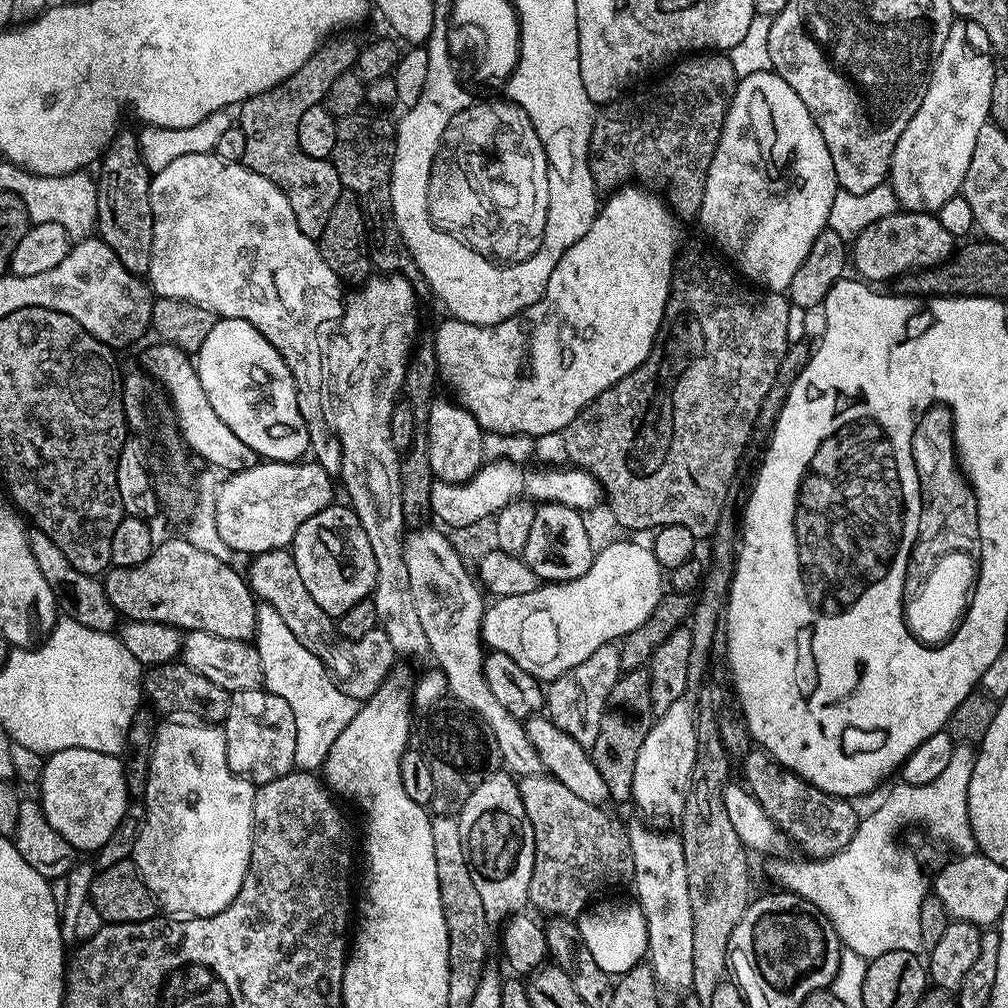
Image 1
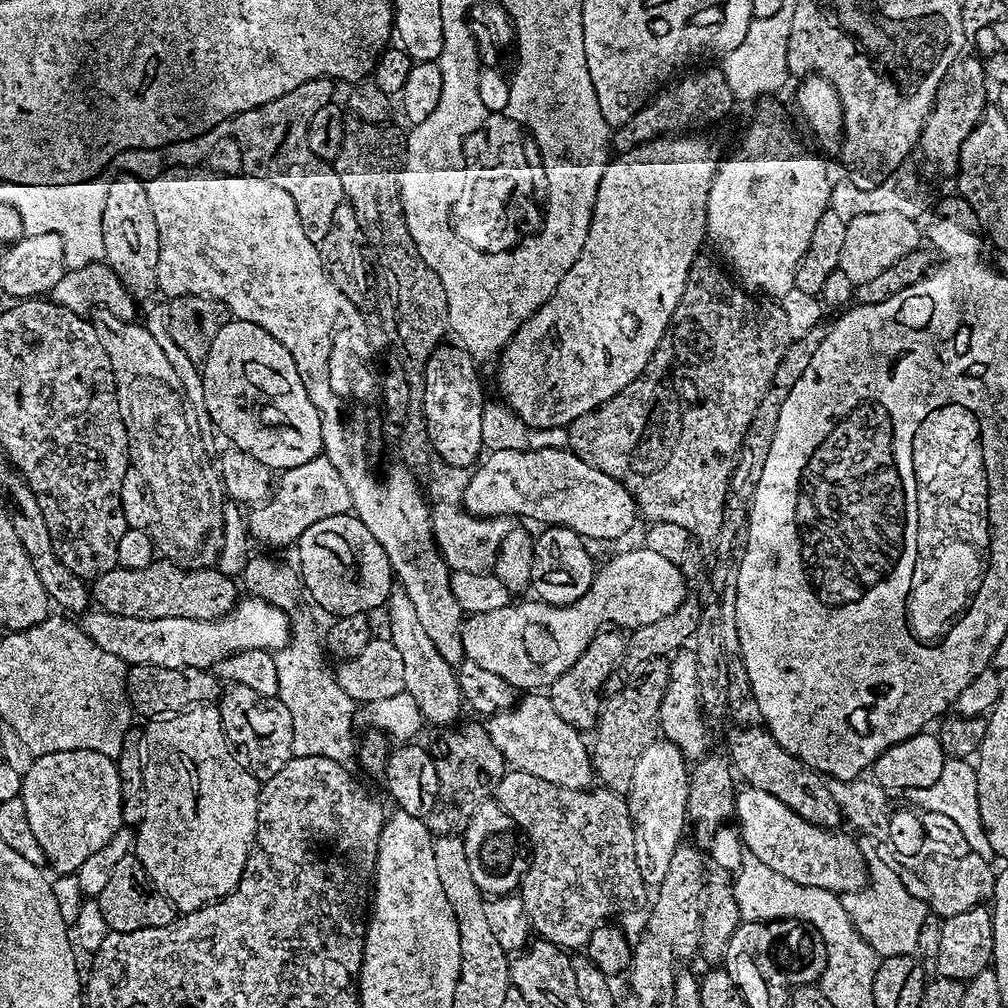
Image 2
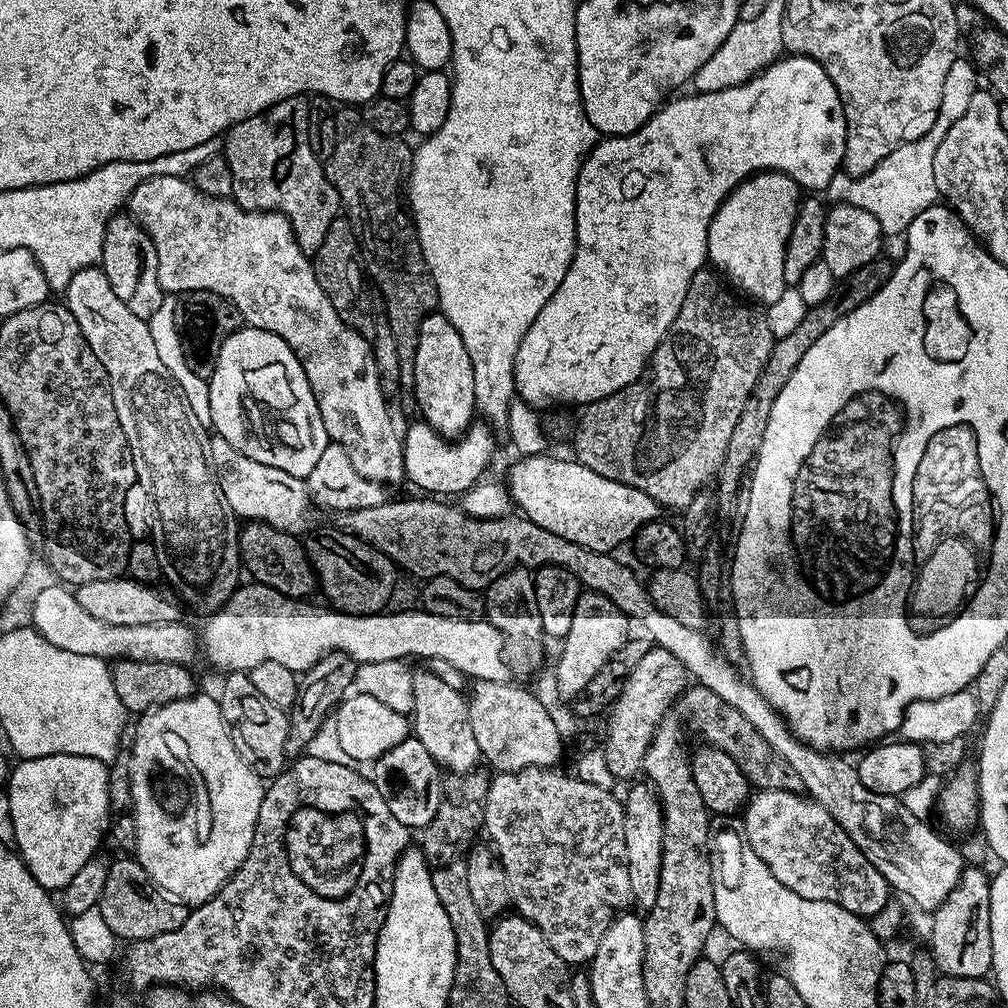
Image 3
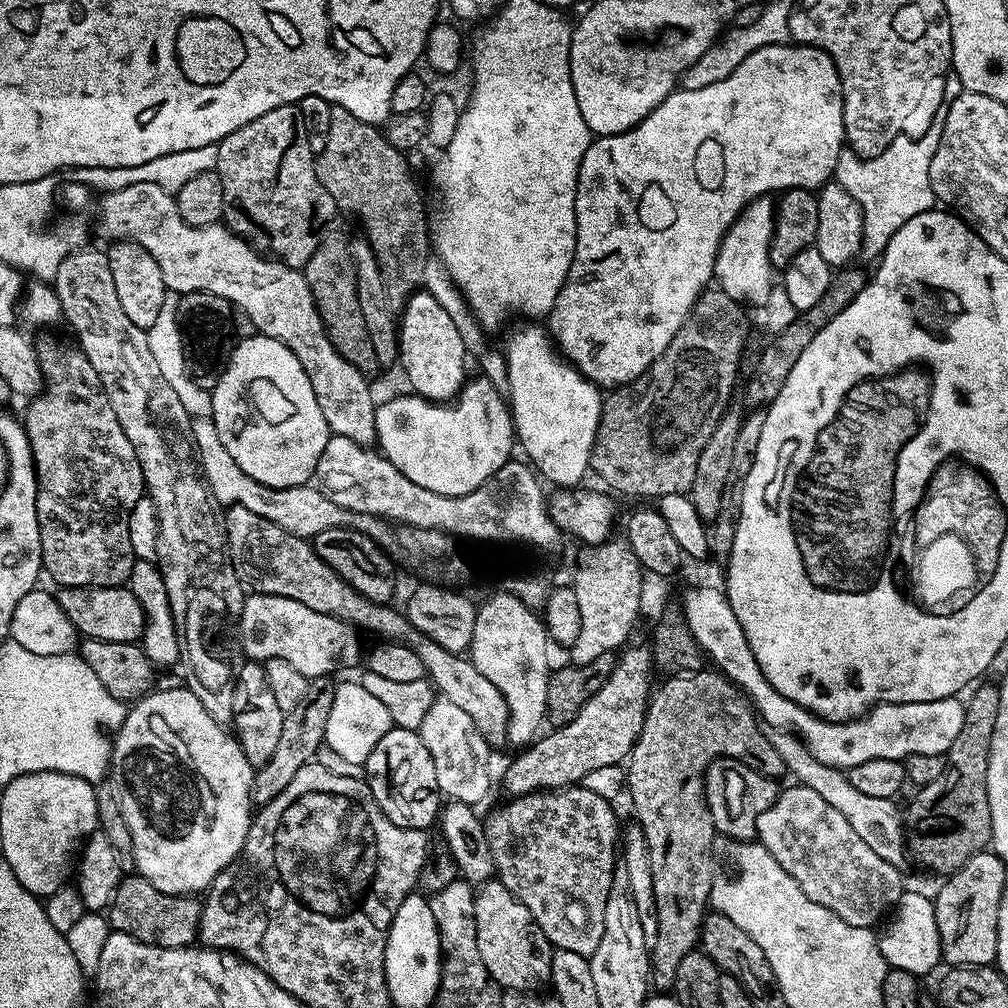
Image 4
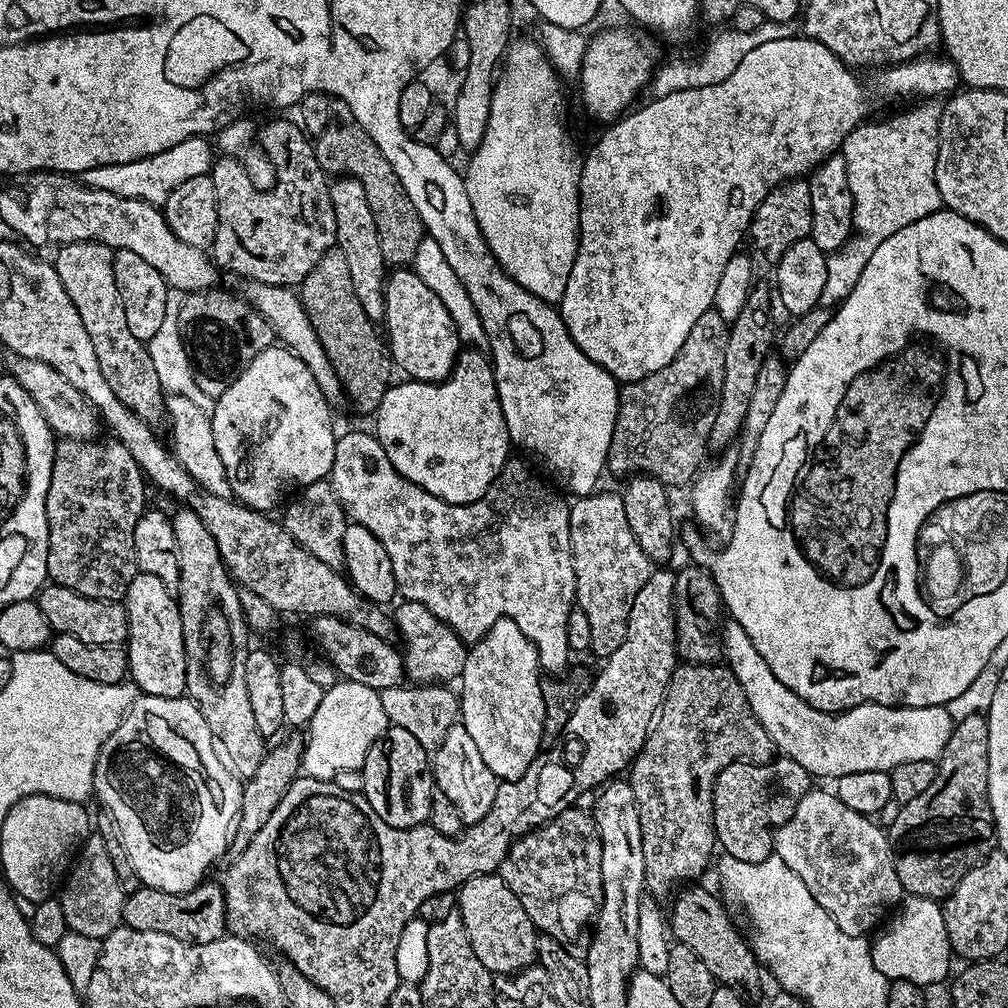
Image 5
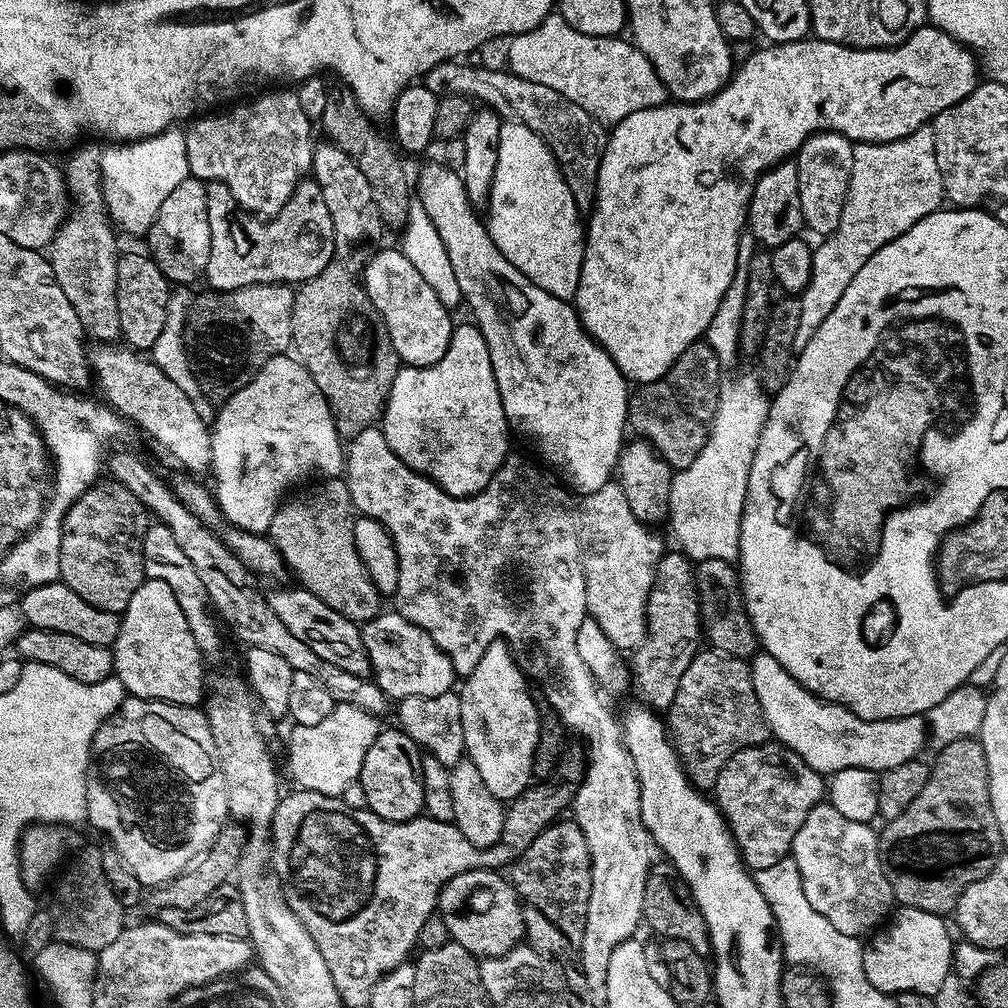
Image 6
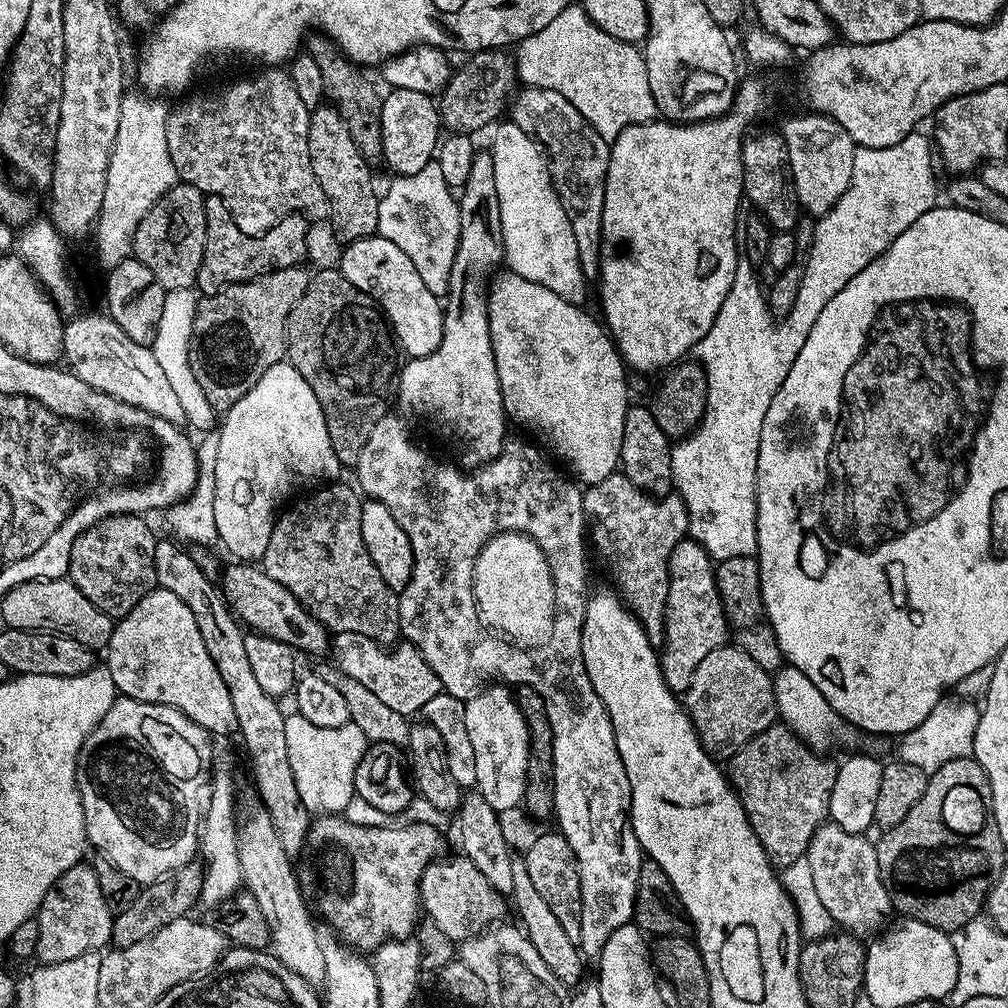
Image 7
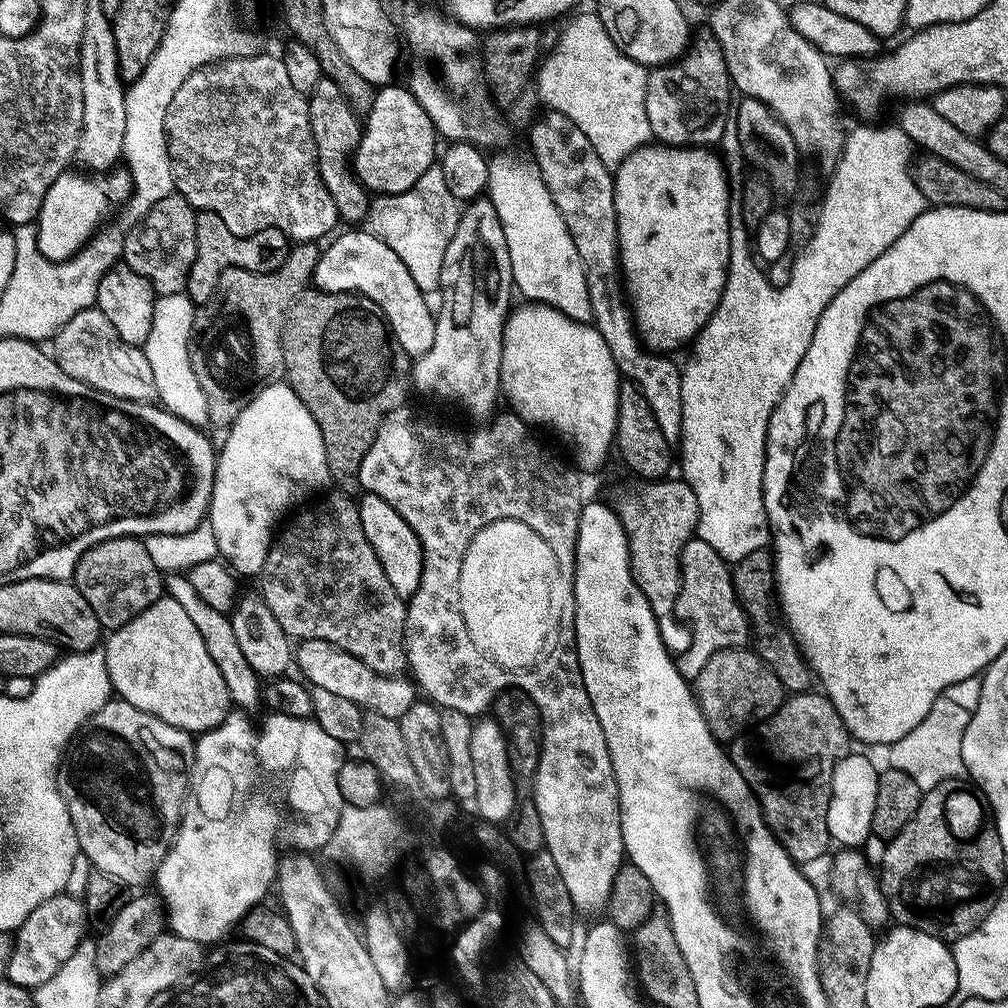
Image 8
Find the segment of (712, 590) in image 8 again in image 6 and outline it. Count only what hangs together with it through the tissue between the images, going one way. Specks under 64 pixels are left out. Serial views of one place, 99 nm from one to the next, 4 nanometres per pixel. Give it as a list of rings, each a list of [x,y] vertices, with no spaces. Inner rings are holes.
[[[679,550],[665,551],[658,562],[654,574],[654,586],[646,602],[646,634],[644,641],[639,644],[630,656],[630,684],[636,687],[640,695],[639,703],[653,710],[667,710],[670,702],[674,702],[674,694],[678,694],[678,682],[690,662],[702,651],[702,625],[700,623],[700,599],[696,589],[696,569],[693,561],[689,560]]]

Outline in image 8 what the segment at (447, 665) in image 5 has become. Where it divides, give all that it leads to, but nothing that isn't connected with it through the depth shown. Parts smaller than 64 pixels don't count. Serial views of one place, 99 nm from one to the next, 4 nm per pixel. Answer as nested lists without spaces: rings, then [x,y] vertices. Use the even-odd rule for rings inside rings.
[[[325,640],[299,641],[294,648],[294,664],[297,669],[300,667],[299,675],[312,688],[330,690],[342,698],[350,698],[350,702],[354,702],[361,710],[370,708],[371,713],[391,720],[400,721],[402,714],[406,714],[406,710],[410,710],[410,706],[418,699],[417,685],[411,679],[403,675],[378,674],[367,668],[361,660],[354,658],[354,654],[344,652]]]

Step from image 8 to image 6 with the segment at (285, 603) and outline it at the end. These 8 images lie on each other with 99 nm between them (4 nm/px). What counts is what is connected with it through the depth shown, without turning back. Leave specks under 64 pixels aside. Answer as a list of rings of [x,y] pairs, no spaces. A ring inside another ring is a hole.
[[[324,478],[289,495],[274,514],[267,535],[284,559],[287,571],[300,579],[299,587],[362,626],[380,615],[382,597],[358,554],[358,546],[354,546],[357,515],[347,482],[342,478]]]

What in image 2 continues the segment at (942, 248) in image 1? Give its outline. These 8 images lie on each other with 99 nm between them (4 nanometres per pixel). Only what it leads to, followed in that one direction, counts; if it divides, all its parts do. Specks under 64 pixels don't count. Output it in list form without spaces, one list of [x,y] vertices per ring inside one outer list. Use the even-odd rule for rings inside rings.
[[[858,212],[844,225],[842,248],[838,254],[839,275],[848,279],[849,285],[870,282],[877,274],[882,274],[886,266],[894,266],[898,258],[917,251],[922,244],[922,228],[915,224],[911,215],[900,216],[897,212]]]

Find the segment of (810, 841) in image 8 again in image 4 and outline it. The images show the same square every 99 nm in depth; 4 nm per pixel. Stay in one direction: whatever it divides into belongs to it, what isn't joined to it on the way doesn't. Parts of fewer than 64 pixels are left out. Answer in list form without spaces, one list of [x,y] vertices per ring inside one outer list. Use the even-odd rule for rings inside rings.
[[[711,760],[704,772],[705,800],[709,804],[710,817],[717,833],[730,840],[752,842],[757,839],[756,823],[765,810],[774,806],[778,795],[777,781],[764,776],[758,770],[750,770],[737,760]]]

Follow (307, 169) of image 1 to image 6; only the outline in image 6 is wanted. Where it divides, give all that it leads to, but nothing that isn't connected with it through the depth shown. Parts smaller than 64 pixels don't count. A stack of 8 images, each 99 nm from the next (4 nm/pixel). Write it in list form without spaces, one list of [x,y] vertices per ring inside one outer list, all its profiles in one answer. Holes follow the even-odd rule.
[[[311,178],[301,180],[290,202],[267,222],[241,210],[234,194],[222,182],[209,180],[206,214],[210,218],[210,262],[206,262],[203,279],[208,280],[209,289],[217,292],[255,284],[299,286],[314,278],[314,274],[322,274],[336,255],[330,210],[326,210],[322,190]]]

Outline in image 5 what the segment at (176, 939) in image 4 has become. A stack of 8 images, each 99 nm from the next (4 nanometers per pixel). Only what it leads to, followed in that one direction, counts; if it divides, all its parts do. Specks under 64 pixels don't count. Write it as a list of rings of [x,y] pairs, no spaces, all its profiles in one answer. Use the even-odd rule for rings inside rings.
[[[201,882],[188,892],[163,892],[141,886],[124,898],[123,927],[134,930],[154,930],[154,934],[170,934],[188,944],[205,944],[222,939],[226,934],[226,898],[223,883]]]

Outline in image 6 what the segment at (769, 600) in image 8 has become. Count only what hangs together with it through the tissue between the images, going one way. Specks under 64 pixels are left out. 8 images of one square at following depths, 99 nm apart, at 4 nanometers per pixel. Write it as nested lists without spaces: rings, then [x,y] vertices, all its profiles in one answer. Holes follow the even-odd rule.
[[[706,558],[695,561],[696,589],[700,599],[700,623],[703,635],[713,649],[725,652],[727,656],[751,658],[758,651],[756,631],[744,605],[740,592],[740,573],[731,560]]]

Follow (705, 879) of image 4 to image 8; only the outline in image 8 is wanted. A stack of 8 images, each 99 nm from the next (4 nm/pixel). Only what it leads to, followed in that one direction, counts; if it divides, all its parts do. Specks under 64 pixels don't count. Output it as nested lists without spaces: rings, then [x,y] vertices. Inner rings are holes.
[[[747,647],[727,648],[714,653],[694,681],[694,691],[708,725],[721,742],[729,742],[735,736],[743,737],[774,715],[786,699],[782,682],[774,670],[770,670],[764,659]]]

